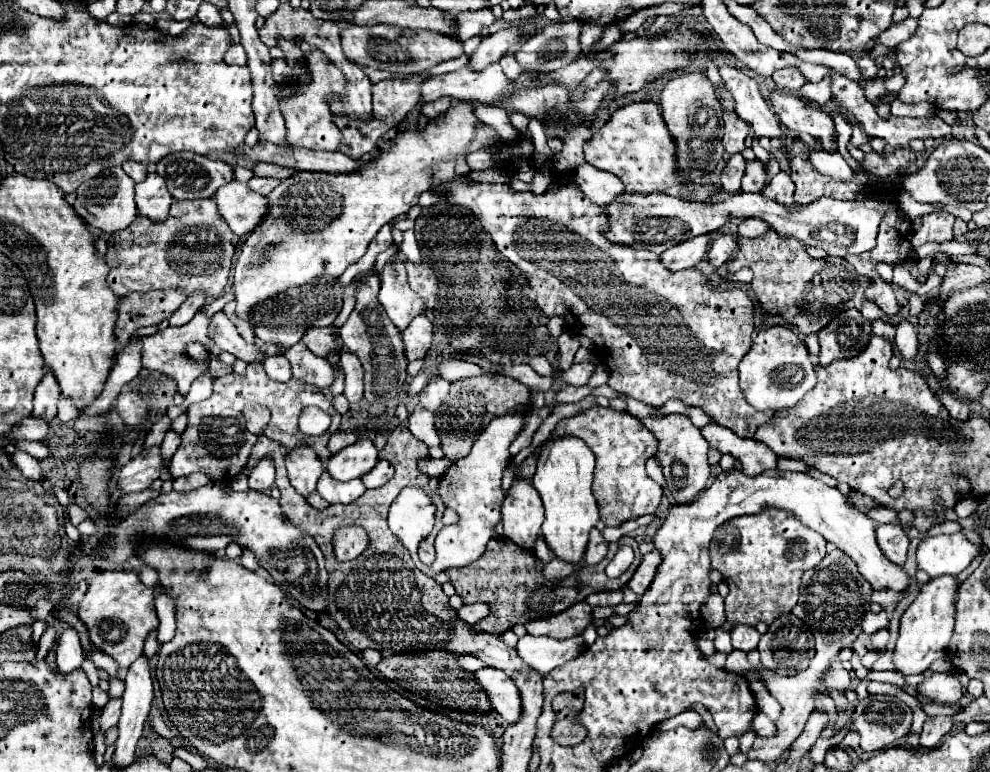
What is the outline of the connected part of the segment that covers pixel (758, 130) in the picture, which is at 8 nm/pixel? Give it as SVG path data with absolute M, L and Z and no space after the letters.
M721 68L719 74L725 80L725 86L735 100L735 112L745 122L751 124L753 136L755 138L761 138L761 136L781 138L783 134L781 124L777 116L769 110L767 102L763 100L757 82L735 68Z

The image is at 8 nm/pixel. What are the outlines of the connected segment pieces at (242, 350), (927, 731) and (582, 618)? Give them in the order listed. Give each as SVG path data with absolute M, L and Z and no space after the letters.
M217 312L211 318L211 338L213 338L213 342L219 350L231 352L235 358L239 358L243 362L249 362L249 364L251 362L263 362L265 356L267 356L261 348L249 346L239 336L235 324L223 312Z
M951 716L927 718L923 724L923 732L921 732L921 746L923 748L935 748L939 744L939 740L951 732L951 728L953 728Z
M587 602L573 604L571 610L563 610L563 614L555 614L551 618L541 618L527 622L525 628L533 636L551 636L551 638L573 638L583 634L583 630L593 622L593 608Z

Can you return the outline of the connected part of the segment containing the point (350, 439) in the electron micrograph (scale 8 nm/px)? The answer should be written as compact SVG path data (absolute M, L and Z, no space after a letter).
M345 430L345 432L335 432L335 434L331 434L331 438L329 438L329 442L327 442L327 448L331 450L331 454L335 454L335 452L339 452L339 450L343 450L345 446L349 446L349 444L353 444L355 442L355 432L353 430Z

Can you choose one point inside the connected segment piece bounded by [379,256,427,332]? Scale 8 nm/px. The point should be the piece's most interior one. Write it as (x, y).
(400, 302)

